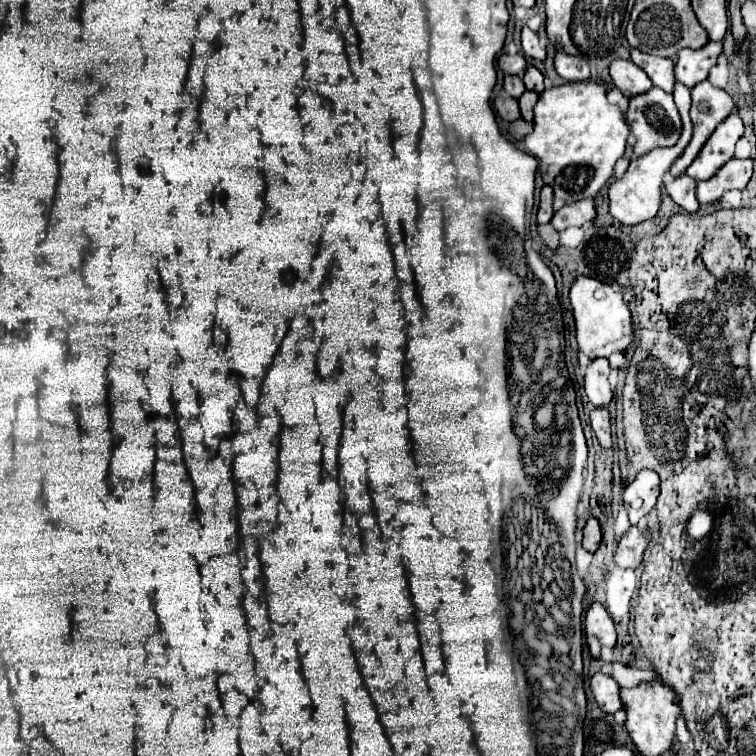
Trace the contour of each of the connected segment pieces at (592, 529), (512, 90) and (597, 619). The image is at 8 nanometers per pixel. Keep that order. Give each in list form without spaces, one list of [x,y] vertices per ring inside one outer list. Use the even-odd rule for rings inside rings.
[[[590,517],[584,525],[584,539],[582,539],[582,547],[588,551],[588,553],[594,553],[600,545],[600,539],[602,539],[602,533],[600,533],[600,527],[598,527],[598,521],[594,517]]]
[[[506,75],[506,77],[504,77],[504,91],[506,91],[510,97],[518,99],[518,97],[526,91],[526,87],[524,87],[524,83],[522,83],[522,79],[520,79],[520,77]]]
[[[592,603],[588,607],[586,617],[584,617],[584,633],[586,633],[586,643],[588,643],[592,657],[600,655],[602,645],[614,647],[616,643],[614,623],[600,603]]]

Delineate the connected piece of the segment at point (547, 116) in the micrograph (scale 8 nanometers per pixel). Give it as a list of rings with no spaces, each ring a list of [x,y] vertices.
[[[564,83],[540,93],[538,103],[534,105],[534,131],[524,137],[524,147],[538,159],[540,173],[544,179],[550,177],[550,185],[554,189],[554,197],[564,199],[566,203],[574,203],[580,199],[592,199],[602,189],[602,185],[612,177],[616,161],[624,155],[628,125],[624,121],[622,111],[616,105],[610,105],[606,99],[606,87],[600,83]]]

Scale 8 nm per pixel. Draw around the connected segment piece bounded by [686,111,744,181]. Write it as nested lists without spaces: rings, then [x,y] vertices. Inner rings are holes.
[[[732,111],[726,117],[726,121],[722,121],[718,129],[710,135],[710,139],[698,153],[696,161],[686,169],[686,173],[696,181],[712,177],[714,171],[718,171],[728,159],[734,157],[734,145],[742,137],[742,133],[744,133],[742,119],[736,111]]]

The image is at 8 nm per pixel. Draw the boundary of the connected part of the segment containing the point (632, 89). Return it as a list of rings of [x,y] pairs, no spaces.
[[[616,59],[610,63],[612,83],[624,93],[624,97],[632,97],[644,93],[652,87],[650,77],[642,69],[638,69],[630,59]]]

